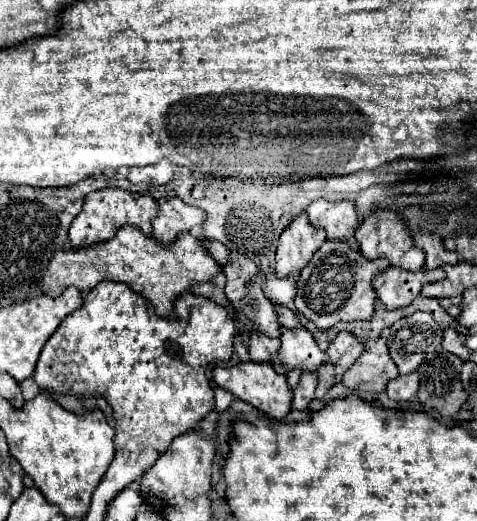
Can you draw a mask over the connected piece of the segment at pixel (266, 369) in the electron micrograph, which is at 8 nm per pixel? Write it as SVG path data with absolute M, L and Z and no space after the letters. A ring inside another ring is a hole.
M248 360L248 362L238 362L232 368L218 366L218 368L214 368L212 376L214 376L214 382L220 388L232 392L234 396L238 396L240 400L252 404L256 410L264 412L266 416L270 416L274 420L282 420L292 410L292 406L290 406L292 388L286 382L286 374L278 374L272 368L270 362L252 362L252 360Z

